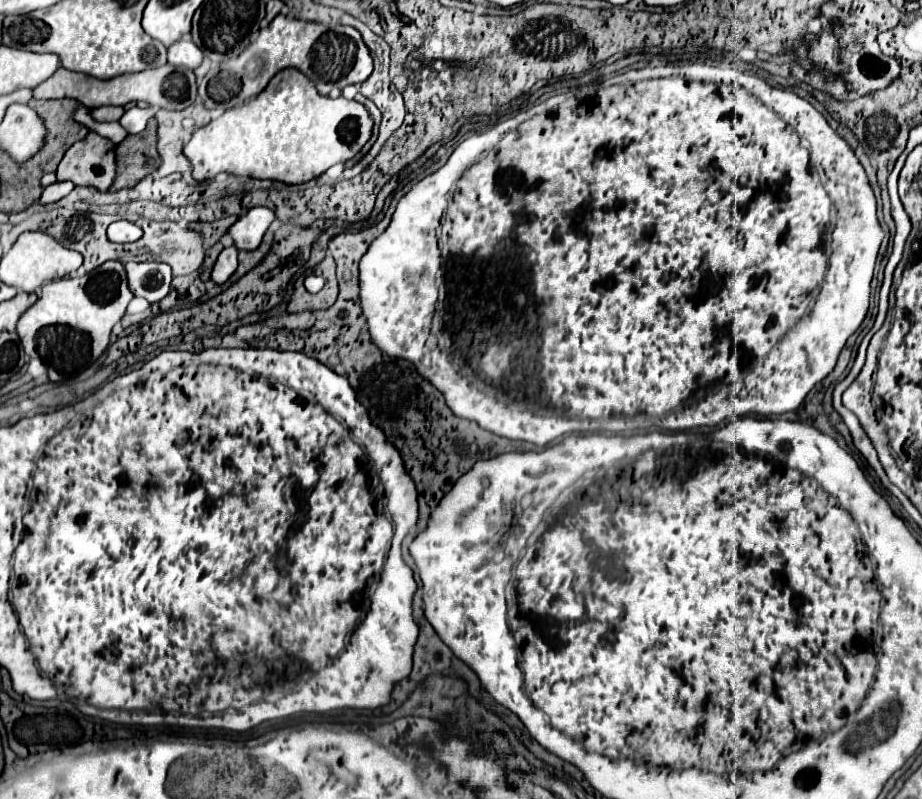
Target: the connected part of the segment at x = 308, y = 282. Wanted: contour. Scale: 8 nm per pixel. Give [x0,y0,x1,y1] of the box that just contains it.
[305,274,325,294]

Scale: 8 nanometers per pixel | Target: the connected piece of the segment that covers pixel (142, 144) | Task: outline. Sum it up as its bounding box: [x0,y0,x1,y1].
[111,120,161,192]

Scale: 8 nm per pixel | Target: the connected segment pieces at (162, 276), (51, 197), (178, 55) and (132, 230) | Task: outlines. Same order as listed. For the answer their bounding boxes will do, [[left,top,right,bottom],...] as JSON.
[[125,262,171,302],[39,182,75,204],[169,36,203,68],[107,220,143,242]]

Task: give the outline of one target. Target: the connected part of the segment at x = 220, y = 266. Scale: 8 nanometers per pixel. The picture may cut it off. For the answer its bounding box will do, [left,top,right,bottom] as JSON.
[211,246,239,284]

